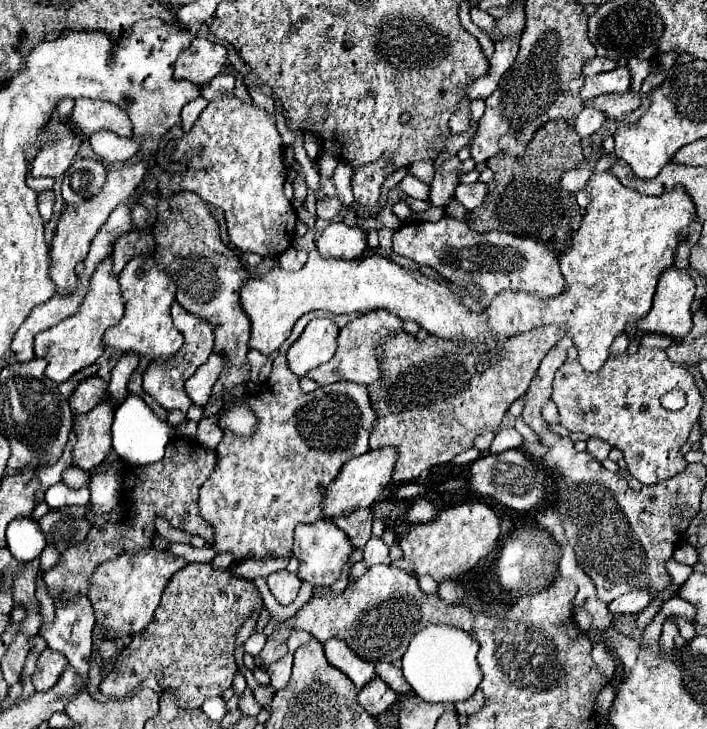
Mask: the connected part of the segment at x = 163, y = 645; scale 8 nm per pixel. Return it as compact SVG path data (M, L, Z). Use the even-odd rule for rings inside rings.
M189 564L173 580L169 580L161 602L155 610L153 620L149 626L141 632L137 632L131 640L131 644L121 652L117 666L107 674L107 678L101 682L101 692L107 698L125 698L129 696L147 676L157 678L157 682L165 688L175 692L177 700L183 706L201 708L201 704L211 696L221 696L233 682L233 676L237 672L235 664L235 632L241 628L241 624L255 612L255 608L261 608L261 596L253 582L249 580L233 580L229 576L229 570L213 570L211 564Z

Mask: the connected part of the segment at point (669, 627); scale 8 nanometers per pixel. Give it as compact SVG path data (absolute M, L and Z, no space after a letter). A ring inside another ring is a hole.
M665 622L663 624L663 634L661 634L661 648L663 648L663 652L679 650L683 644L685 644L685 640L681 638L677 626L673 622Z

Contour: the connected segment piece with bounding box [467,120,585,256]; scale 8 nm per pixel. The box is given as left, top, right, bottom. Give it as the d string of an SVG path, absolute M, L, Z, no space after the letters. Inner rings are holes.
M549 120L535 132L523 156L499 152L487 162L487 168L491 168L495 176L487 184L487 196L483 204L469 212L469 228L477 234L507 230L517 236L531 236L545 244L551 242L557 256L567 252L571 248L573 234L581 226L583 214L575 202L575 196L571 192L565 192L559 182L561 176L577 168L583 158L585 156L581 148L581 138L577 136L575 128L571 128L565 120ZM517 216L525 216L525 220L519 224ZM559 222L565 224L565 230L561 230ZM557 232L563 232L563 236L557 236Z

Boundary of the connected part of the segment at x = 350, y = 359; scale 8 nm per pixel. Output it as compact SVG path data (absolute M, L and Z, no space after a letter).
M371 310L371 312L363 314L363 316L359 316L357 320L349 322L339 332L339 340L337 340L339 348L337 348L335 356L327 364L321 364L321 366L309 370L307 376L311 380L315 380L319 386L333 384L333 382L339 382L339 380L357 382L357 384L373 384L379 378L379 366L377 366L377 360L375 360L375 344L383 336L383 334L377 334L379 330L401 332L403 330L401 328L401 318L397 318L389 310Z

